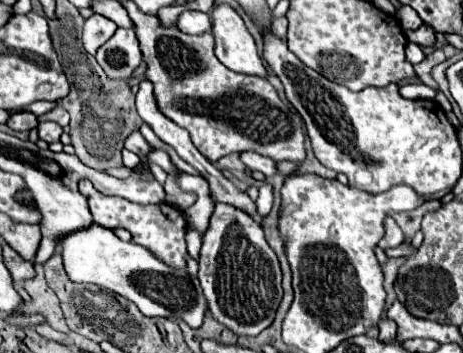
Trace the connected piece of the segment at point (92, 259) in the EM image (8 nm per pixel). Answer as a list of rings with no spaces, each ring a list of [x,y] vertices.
[[[97,223],[63,235],[57,243],[61,247],[63,267],[71,281],[93,283],[109,289],[135,303],[147,317],[179,317],[193,329],[203,323],[207,303],[199,279],[189,277],[185,269],[177,271],[167,267],[165,263],[157,261],[157,257],[153,257],[153,253],[149,253],[145,247],[121,241],[117,235],[113,235],[111,229]]]

